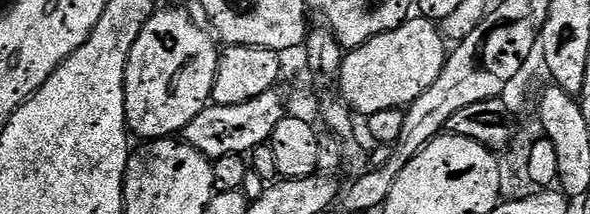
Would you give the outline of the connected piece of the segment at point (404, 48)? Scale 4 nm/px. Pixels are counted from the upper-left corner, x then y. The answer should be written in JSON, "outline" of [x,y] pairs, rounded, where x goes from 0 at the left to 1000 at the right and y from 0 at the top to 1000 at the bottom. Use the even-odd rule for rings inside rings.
{"outline":[[[714,75],[697,79],[678,131],[651,150],[614,215],[602,215],[580,276],[576,444],[602,537],[625,542],[653,514],[680,514],[705,463],[756,313],[759,210],[737,107]]]}

